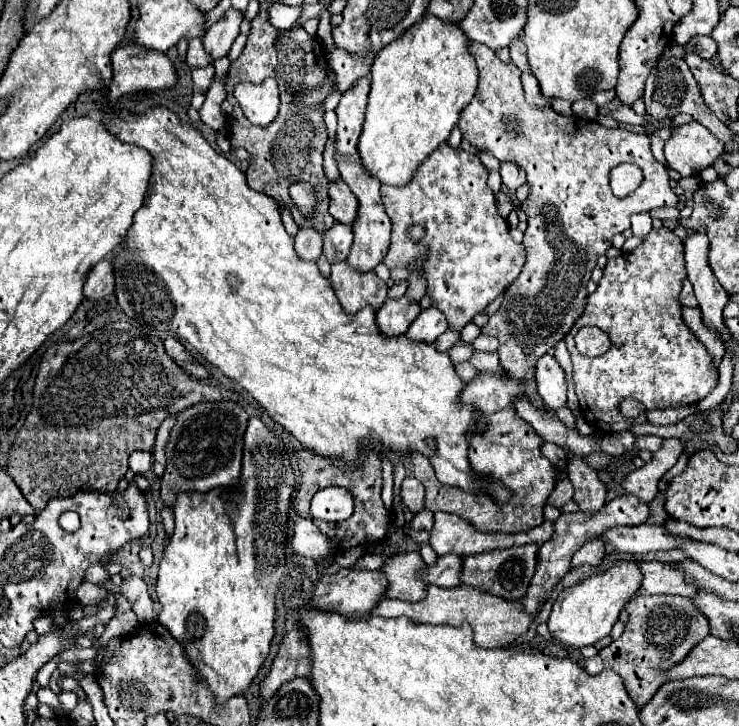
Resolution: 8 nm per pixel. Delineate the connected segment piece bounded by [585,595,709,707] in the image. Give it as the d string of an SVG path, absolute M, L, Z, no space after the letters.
M649 595L633 599L627 613L629 623L625 625L623 635L601 649L595 657L585 659L585 671L589 675L597 675L603 669L613 669L617 675L621 675L633 703L643 707L667 681L665 673L673 665L681 663L689 651L709 635L709 623L689 597L675 595Z

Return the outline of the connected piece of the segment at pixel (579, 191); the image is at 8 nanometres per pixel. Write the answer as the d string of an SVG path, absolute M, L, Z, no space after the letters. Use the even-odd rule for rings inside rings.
M477 41L469 43L469 53L479 67L479 87L473 101L461 111L457 125L463 137L477 149L489 149L499 161L511 161L523 167L527 171L527 183L531 185L529 197L521 203L521 209L527 213L529 223L523 237L527 263L523 265L521 275L509 285L501 307L489 317L489 323L481 329L481 333L497 337L501 367L511 377L521 381L527 387L525 397L541 407L543 401L541 397L537 397L535 385L535 361L549 349L553 349L555 343L569 333L577 317L583 313L587 303L587 283L591 279L591 271L597 263L599 253L605 253L611 247L613 235L623 233L631 227L631 213L643 213L655 207L675 207L679 203L679 197L669 187L667 169L653 157L647 135L631 133L625 129L607 129L597 121L579 119L575 115L563 117L551 107L531 107L523 97L519 79L521 71L515 67L515 63L501 61L495 51ZM621 163L633 163L643 171L641 185L633 193L629 193L627 199L617 199L609 187L609 173Z

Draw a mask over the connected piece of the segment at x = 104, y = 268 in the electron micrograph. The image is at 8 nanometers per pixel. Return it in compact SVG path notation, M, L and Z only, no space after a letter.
M101 259L87 275L87 281L83 285L83 295L87 299L103 299L115 291L115 277L113 277L113 267L111 259Z

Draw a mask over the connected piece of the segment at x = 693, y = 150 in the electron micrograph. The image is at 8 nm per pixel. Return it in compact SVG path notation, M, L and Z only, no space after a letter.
M693 121L677 127L665 141L665 159L683 177L695 175L713 165L723 153L723 143L707 127Z

